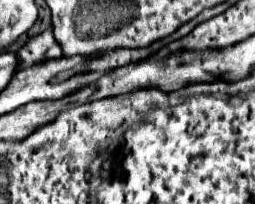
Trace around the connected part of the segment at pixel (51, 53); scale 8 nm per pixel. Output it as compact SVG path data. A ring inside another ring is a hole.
M46 30L42 34L38 34L36 38L28 40L16 54L16 70L24 70L32 64L44 62L44 60L54 60L60 58L60 46L56 44L56 40L52 40L52 30Z

